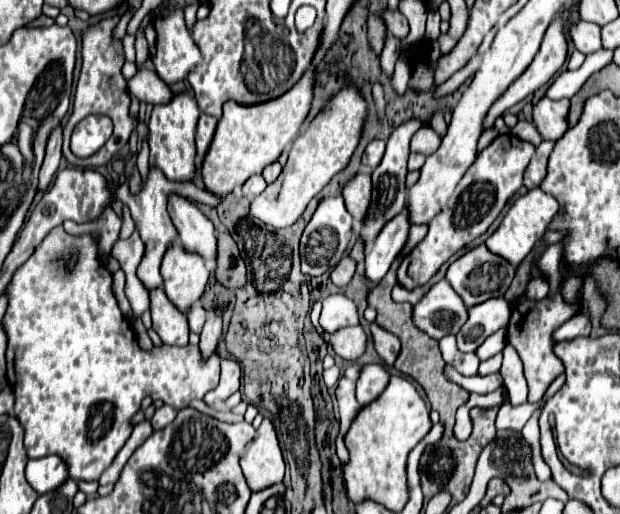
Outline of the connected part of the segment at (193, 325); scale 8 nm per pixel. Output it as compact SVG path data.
M194 304L194 308L190 308L190 312L186 312L186 318L188 318L188 324L190 324L190 330L200 334L202 332L202 326L206 322L206 310L202 308L202 304Z

